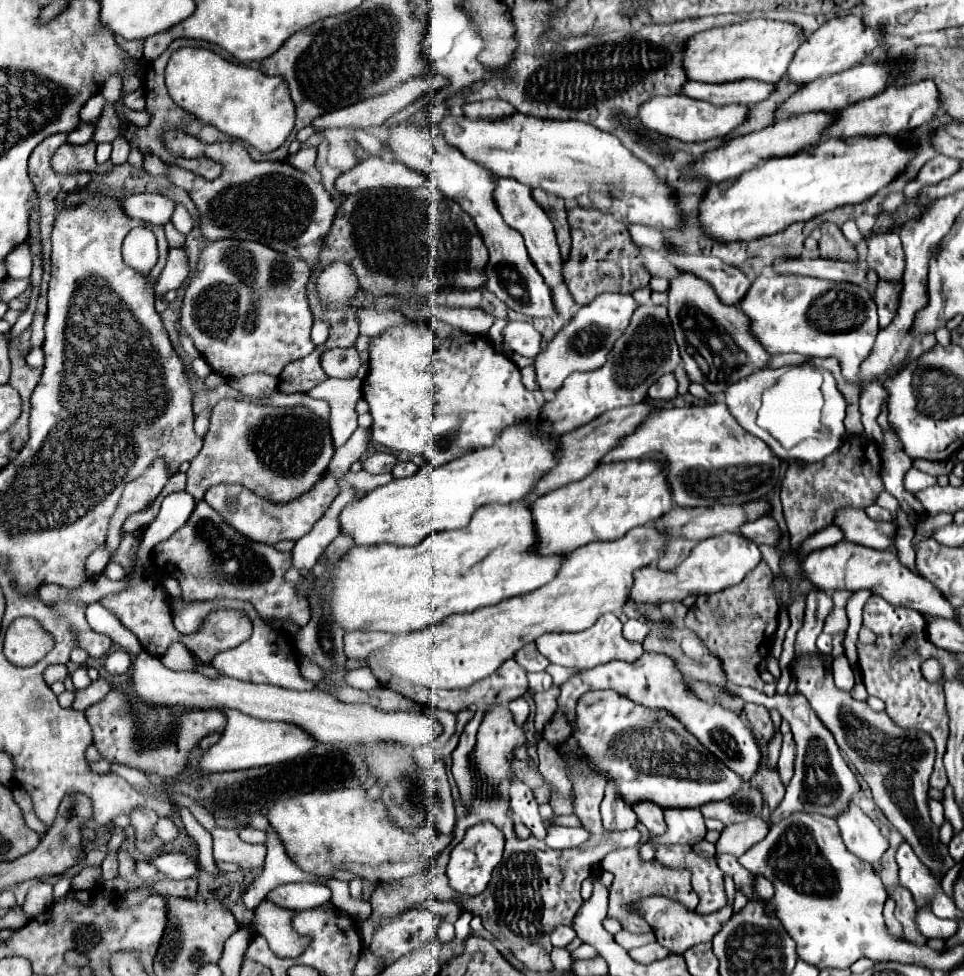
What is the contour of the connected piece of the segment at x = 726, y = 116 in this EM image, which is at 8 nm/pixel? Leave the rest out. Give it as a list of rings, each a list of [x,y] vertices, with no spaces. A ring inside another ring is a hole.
[[[668,95],[668,97],[652,97],[644,105],[638,107],[638,121],[644,129],[656,131],[664,137],[674,137],[680,141],[708,141],[716,137],[724,137],[730,133],[738,123],[746,117],[744,105],[724,105],[714,107],[706,101],[696,101],[682,95]]]

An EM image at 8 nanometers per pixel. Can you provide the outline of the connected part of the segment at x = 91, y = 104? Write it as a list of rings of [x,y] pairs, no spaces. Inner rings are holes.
[[[96,93],[96,95],[86,103],[86,107],[82,109],[80,119],[82,119],[84,123],[96,123],[96,121],[100,119],[104,107],[106,107],[106,99],[104,99],[100,93]]]

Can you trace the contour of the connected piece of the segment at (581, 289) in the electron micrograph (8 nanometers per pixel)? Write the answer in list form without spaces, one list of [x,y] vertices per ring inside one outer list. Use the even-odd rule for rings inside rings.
[[[572,207],[568,219],[572,229],[572,259],[564,261],[564,277],[576,297],[576,305],[588,305],[594,297],[606,291],[632,293],[638,287],[648,285],[650,275],[644,269],[644,259],[632,245],[628,227],[622,221],[584,207]]]

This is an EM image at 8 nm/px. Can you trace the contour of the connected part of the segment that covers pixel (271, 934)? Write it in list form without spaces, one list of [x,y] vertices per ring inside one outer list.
[[[264,899],[254,909],[252,929],[264,935],[266,941],[270,943],[270,949],[280,957],[296,957],[308,945],[308,939],[296,935],[294,929],[290,927],[292,915],[294,915],[292,911],[274,905],[270,899]]]

